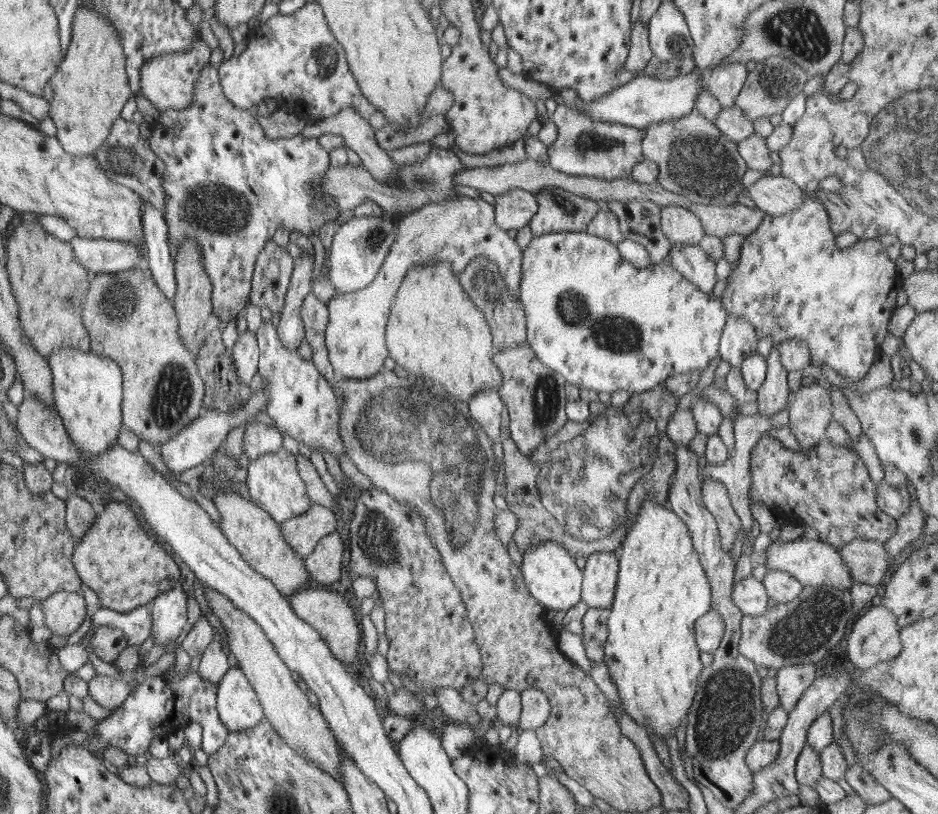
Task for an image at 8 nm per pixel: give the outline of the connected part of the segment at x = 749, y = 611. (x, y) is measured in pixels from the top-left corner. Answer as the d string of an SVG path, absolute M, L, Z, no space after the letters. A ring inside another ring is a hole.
M750 575L732 584L730 599L741 615L750 619L763 614L768 596L762 583Z

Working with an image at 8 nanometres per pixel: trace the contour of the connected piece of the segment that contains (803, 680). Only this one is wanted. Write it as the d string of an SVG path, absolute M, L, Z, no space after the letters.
M787 665L776 669L774 681L779 695L779 705L791 712L800 699L801 693L815 678L815 665Z

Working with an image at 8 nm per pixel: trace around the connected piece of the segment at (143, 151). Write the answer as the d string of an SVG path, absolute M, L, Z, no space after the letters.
M121 117L117 118L111 126L110 135L106 141L96 150L93 155L98 161L98 165L116 183L130 187L141 196L142 200L151 204L162 214L165 198L161 181L163 172L163 161L151 151L149 144L139 136L136 121L125 121Z

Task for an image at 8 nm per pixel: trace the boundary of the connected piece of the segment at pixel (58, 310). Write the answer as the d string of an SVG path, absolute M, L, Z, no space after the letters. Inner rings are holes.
M22 216L6 240L6 273L18 303L18 318L24 337L44 357L59 347L89 350L90 337L82 317L79 318L81 302L86 298L87 272L75 260L70 243L53 240L53 236L39 228L33 216Z

